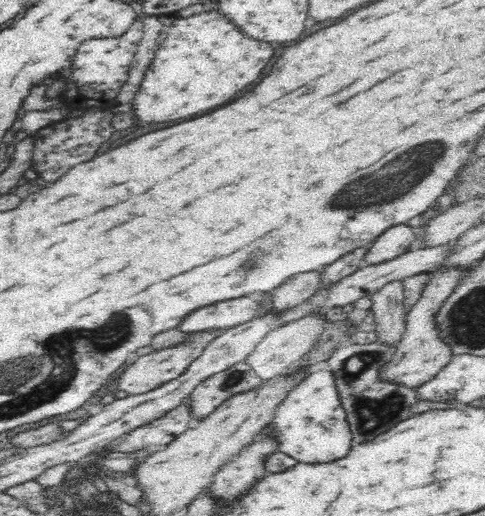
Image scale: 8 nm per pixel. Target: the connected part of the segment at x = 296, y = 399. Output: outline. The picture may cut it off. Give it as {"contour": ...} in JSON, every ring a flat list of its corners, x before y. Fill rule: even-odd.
{"contour":[[323,364,308,372,276,406,272,430,276,430,280,451,300,463,327,463,345,458,353,446,353,433,347,411,341,405,335,373]]}

